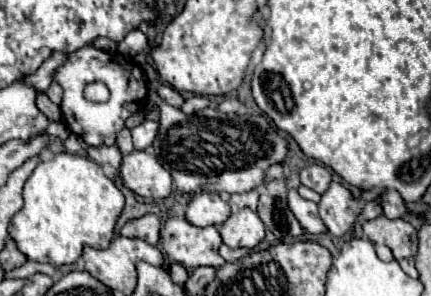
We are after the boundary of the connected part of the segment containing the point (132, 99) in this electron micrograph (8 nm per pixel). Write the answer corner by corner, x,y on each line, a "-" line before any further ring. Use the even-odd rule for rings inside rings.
84,46
80,50
74,50
66,54
66,62
56,68
54,82
58,82
64,88
64,100
62,100
62,114
66,120
66,128
80,136
90,146
112,146
118,132
124,128
126,118
132,112
138,112
146,104
148,88
146,88
146,76
142,68
138,68
134,62
126,58
118,58
114,54
102,52
94,46
-
100,80
110,88
110,100
104,104
90,104
84,100
82,90
86,84

